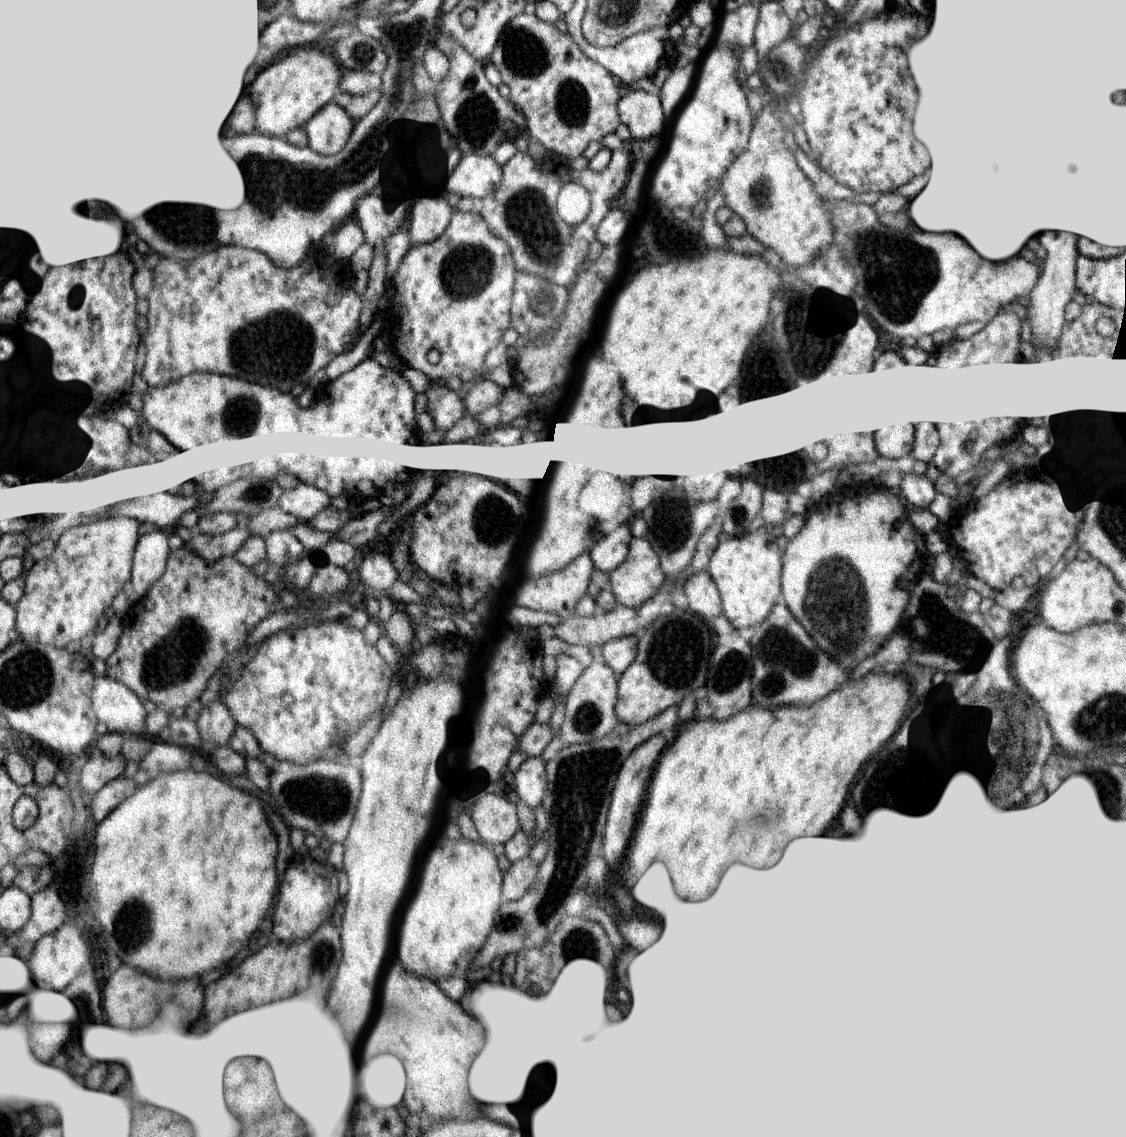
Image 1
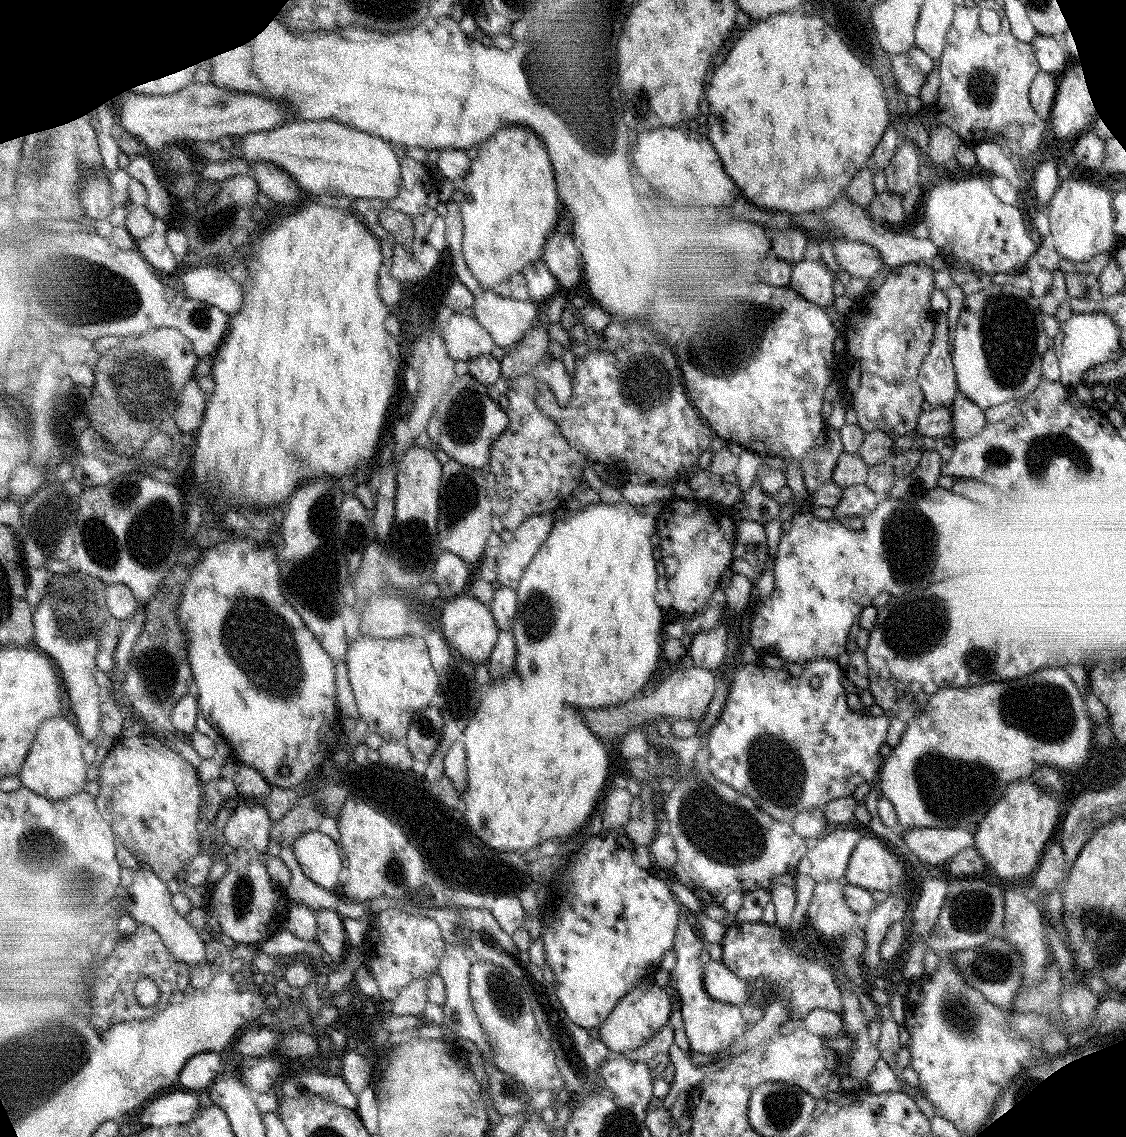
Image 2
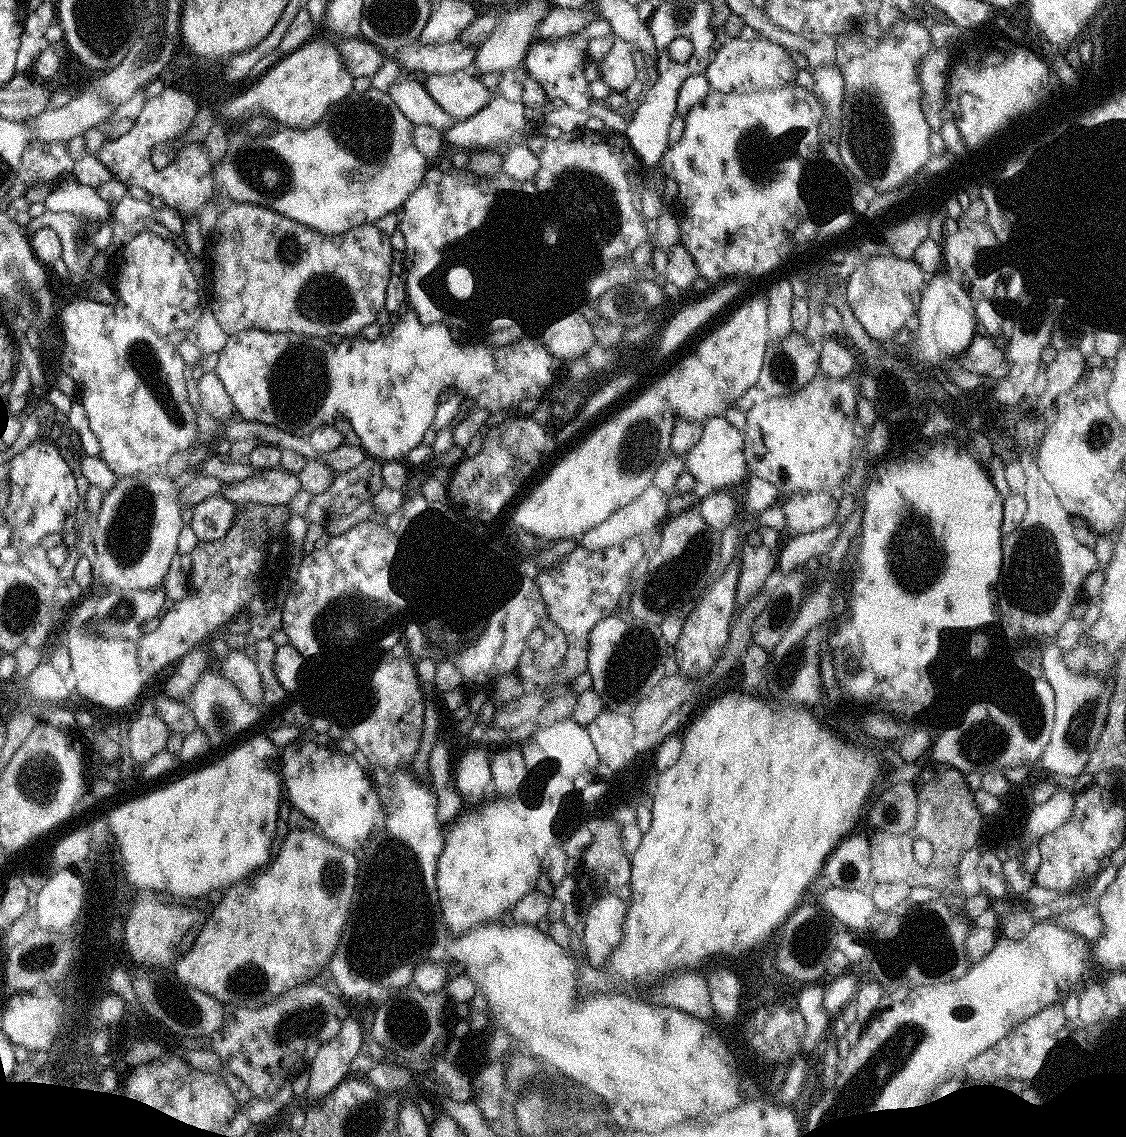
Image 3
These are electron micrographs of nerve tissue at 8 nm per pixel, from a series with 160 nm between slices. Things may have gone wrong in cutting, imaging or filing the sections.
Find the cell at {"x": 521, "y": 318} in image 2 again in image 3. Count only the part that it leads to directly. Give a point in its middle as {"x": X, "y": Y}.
{"x": 573, "y": 753}

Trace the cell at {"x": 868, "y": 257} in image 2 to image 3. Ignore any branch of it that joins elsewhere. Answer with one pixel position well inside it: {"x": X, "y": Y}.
{"x": 240, "y": 671}

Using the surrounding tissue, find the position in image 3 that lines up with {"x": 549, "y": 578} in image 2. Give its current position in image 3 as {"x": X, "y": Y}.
{"x": 615, "y": 470}

